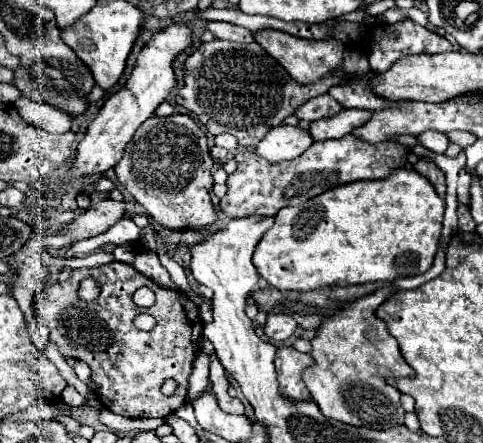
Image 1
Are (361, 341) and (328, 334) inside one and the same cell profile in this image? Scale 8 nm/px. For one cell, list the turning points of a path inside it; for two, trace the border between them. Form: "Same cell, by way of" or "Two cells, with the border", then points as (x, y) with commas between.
Same cell, by way of (340, 341)

